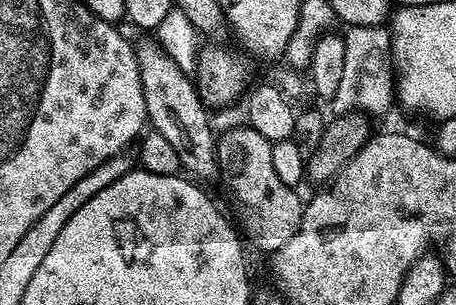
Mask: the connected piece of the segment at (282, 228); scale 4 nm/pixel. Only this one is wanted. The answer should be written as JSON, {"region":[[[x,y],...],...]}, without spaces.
{"region":[[[238,126],[232,130],[226,131],[217,142],[217,163],[220,171],[225,172],[225,180],[229,183],[229,188],[233,191],[233,196],[241,205],[237,212],[241,215],[240,227],[245,227],[244,235],[254,240],[266,254],[272,254],[279,251],[287,242],[291,242],[293,235],[299,230],[301,213],[303,211],[303,200],[297,197],[299,194],[297,188],[288,188],[283,181],[277,177],[277,173],[271,162],[271,150],[273,145],[263,134],[259,134],[253,128],[248,126]]]}

